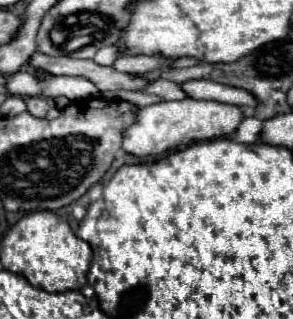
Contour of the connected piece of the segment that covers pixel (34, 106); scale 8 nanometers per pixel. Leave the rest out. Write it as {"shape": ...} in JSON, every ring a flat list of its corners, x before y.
{"shape":[[35,96,35,98,27,98,25,102,27,102,27,110,29,110,35,118,45,118,45,114,47,114,47,110,49,110,49,102,47,102,45,98]]}

